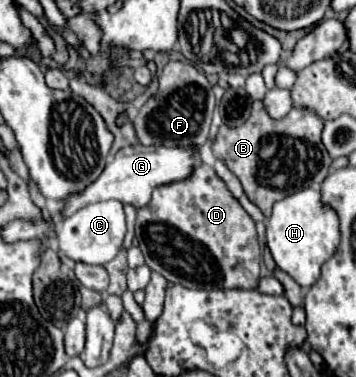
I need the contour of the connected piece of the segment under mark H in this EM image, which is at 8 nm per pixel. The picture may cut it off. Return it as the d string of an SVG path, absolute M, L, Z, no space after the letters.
M298 190L276 202L266 222L266 244L278 268L288 272L300 286L308 288L320 278L320 266L336 252L340 242L338 214L322 202L320 190Z

